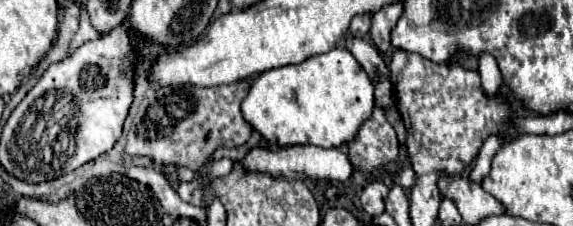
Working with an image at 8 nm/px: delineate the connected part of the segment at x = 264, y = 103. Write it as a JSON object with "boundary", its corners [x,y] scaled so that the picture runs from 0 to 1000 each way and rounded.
{"boundary":[[[600,208],[538,252],[524,288],[496,288],[454,323],[422,447],[429,544],[436,544],[471,642],[485,650],[593,650],[621,606],[625,562],[642,527],[649,482],[653,385],[639,314]]]}

